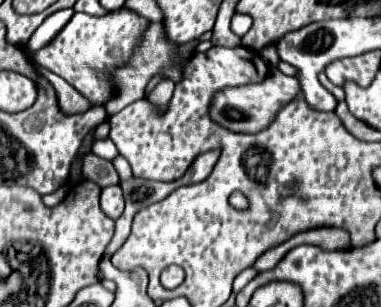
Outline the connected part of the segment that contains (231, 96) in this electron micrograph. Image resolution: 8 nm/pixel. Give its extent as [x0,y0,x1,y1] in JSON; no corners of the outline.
[212,69,302,133]

